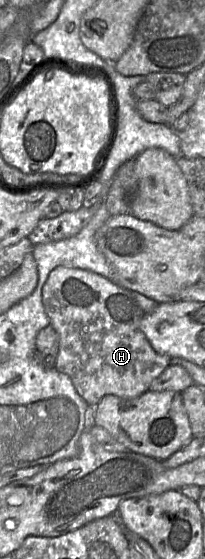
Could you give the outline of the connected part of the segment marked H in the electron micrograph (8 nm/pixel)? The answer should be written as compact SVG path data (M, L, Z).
M67 266L53 269L43 286L43 305L59 335L54 368L70 377L77 393L88 406L96 406L106 395L138 397L147 392L152 381L170 365L171 357L157 353L140 330L145 313L131 297L131 292L97 273Z

